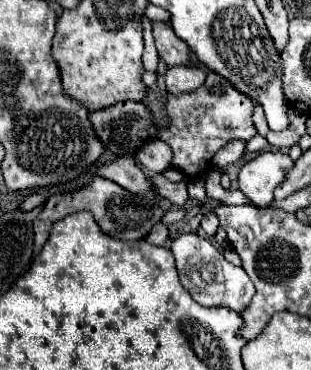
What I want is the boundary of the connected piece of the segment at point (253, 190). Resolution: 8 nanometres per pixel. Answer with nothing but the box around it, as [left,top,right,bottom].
[238,151,294,207]

